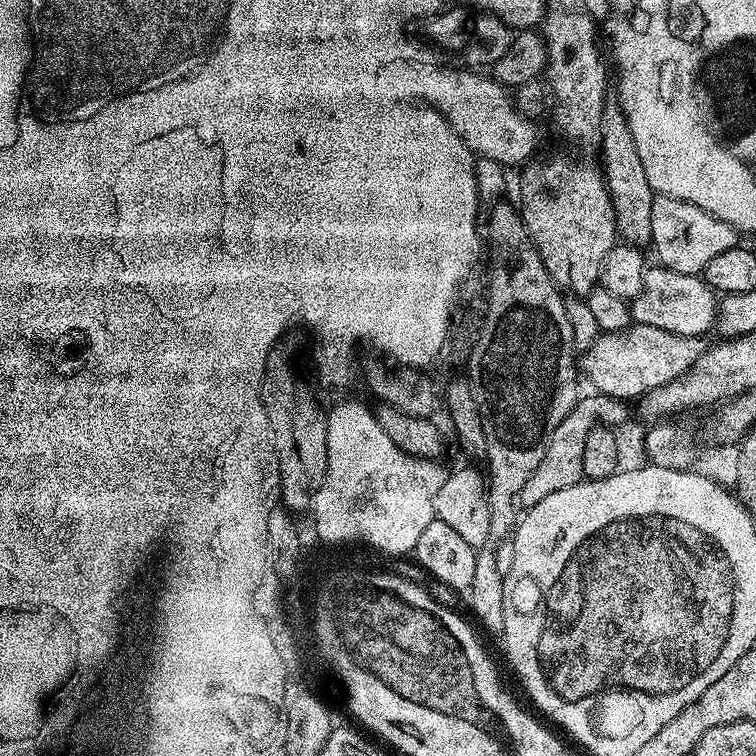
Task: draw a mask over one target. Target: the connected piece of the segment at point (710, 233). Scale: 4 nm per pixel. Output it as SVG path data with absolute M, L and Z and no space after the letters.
M653 195L650 230L652 231L650 248L651 251L656 251L656 256L660 259L657 261L678 274L695 276L703 273L704 267L713 258L725 250L737 247L738 244L736 240L738 233L735 228L690 202L682 202L669 196Z

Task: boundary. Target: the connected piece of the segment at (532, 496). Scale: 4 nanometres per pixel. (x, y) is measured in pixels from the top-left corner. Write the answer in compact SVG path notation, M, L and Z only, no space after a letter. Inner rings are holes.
M581 395L570 410L570 414L566 414L566 418L562 418L562 422L558 422L558 430L554 430L554 434L550 434L550 442L546 446L546 454L542 454L542 462L538 462L538 470L534 470L534 474L530 474L526 486L522 486L520 491L518 504L521 509L533 508L549 494L555 494L557 490L566 490L566 486L580 483L584 475L582 450L586 450L586 438L592 428L597 425L617 426L616 424L627 422L629 405L625 401L616 400L613 396L591 395Z

